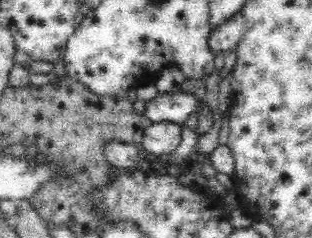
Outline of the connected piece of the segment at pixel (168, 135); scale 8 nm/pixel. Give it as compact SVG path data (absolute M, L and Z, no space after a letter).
M162 122L147 124L141 141L149 154L160 156L172 154L180 144L180 124Z

